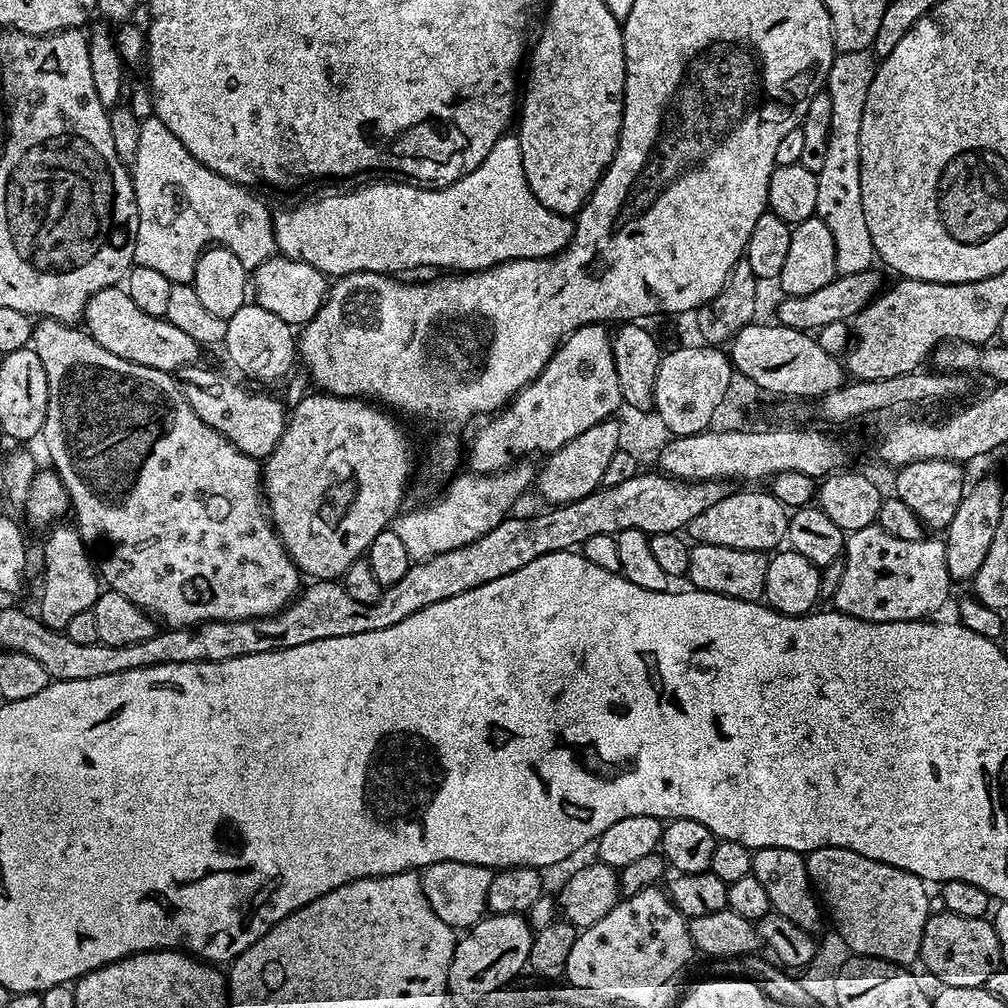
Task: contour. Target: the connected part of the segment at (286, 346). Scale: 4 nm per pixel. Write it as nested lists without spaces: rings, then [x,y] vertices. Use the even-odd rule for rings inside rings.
[[[255,302],[245,303],[227,320],[226,338],[222,346],[231,362],[254,380],[283,379],[293,369],[291,366],[298,354],[293,327]]]

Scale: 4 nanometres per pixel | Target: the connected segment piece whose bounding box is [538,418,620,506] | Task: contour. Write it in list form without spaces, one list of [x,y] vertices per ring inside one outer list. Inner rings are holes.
[[[615,419],[603,420],[600,424],[590,426],[590,430],[582,430],[578,438],[574,438],[557,452],[551,453],[548,460],[538,472],[538,488],[549,501],[549,505],[569,504],[578,498],[586,498],[586,494],[595,492],[603,485],[603,474],[611,458],[620,450],[619,426]]]

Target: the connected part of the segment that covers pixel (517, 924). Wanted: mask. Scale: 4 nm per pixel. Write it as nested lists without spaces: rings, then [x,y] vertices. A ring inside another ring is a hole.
[[[485,915],[484,919],[480,920],[472,928],[467,929],[456,941],[454,958],[450,962],[450,970],[448,971],[449,993],[455,994],[455,992],[457,992],[460,996],[486,996],[486,998],[488,998],[491,997],[494,992],[511,985],[511,980],[514,979],[520,971],[525,971],[533,935],[533,930],[523,915]]]

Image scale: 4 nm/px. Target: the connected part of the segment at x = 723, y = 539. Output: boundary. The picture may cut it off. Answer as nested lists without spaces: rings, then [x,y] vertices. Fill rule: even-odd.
[[[771,491],[740,492],[722,498],[710,510],[702,510],[698,518],[688,523],[686,532],[693,541],[714,546],[730,546],[731,548],[749,548],[755,552],[767,553],[768,548],[775,549],[785,543],[788,535],[789,513],[783,504],[778,503]],[[775,544],[780,544],[776,545]]]

